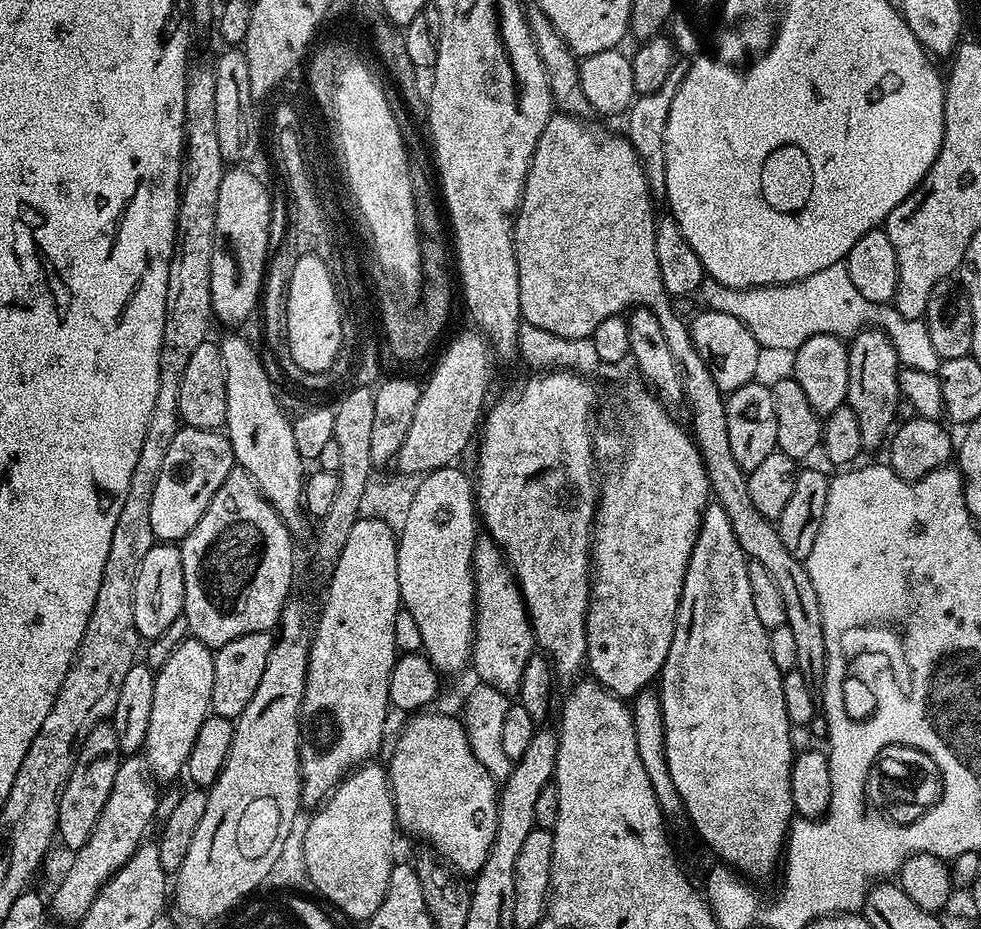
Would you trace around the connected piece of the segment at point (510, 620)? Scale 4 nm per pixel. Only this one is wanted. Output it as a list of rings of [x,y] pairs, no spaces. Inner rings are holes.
[[[497,545],[492,547],[492,552],[480,552],[475,546],[472,567],[476,588],[476,628],[470,664],[481,683],[494,686],[510,696],[521,684],[522,671],[536,648],[527,608],[511,568]]]

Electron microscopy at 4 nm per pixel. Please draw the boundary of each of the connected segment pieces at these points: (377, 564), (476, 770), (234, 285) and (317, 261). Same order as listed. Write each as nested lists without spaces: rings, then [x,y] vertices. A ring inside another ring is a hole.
[[[361,516],[354,522],[350,534],[346,534],[346,546],[342,546],[342,558],[338,558],[338,566],[334,566],[332,575],[327,577],[326,584],[328,584],[328,593],[324,596],[324,609],[321,610],[320,616],[318,612],[318,619],[314,624],[312,649],[308,655],[308,669],[306,670],[306,690],[300,707],[300,803],[308,810],[323,804],[336,785],[349,772],[371,761],[375,757],[372,755],[379,750],[380,743],[384,740],[384,723],[387,722],[388,710],[390,711],[388,691],[391,671],[394,670],[398,657],[394,642],[394,618],[402,610],[398,590],[398,532],[376,517]]]
[[[424,710],[413,715],[400,732],[392,757],[386,760],[388,785],[392,788],[392,801],[396,807],[396,823],[412,836],[425,840],[427,847],[443,858],[465,877],[475,877],[482,870],[494,844],[498,828],[498,784],[490,778],[486,766],[478,762],[470,748],[468,732],[463,723],[440,712]]]
[[[232,166],[225,171],[222,178],[222,186],[218,186],[218,214],[214,214],[214,254],[210,258],[210,294],[212,295],[212,314],[217,321],[224,324],[240,324],[243,320],[248,320],[252,316],[252,311],[257,311],[262,300],[262,289],[266,284],[264,279],[264,263],[268,260],[268,235],[272,232],[272,196],[268,193],[268,188],[244,166]]]
[[[298,256],[287,288],[286,330],[290,351],[302,370],[324,372],[339,358],[343,346],[340,299],[332,272],[326,270],[326,262],[318,256]]]

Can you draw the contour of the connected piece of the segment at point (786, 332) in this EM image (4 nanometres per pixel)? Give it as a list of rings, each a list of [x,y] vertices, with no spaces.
[[[844,262],[826,266],[826,270],[818,270],[818,274],[810,274],[810,278],[802,278],[798,282],[767,284],[761,288],[731,288],[706,278],[700,284],[698,299],[705,309],[738,318],[764,350],[795,350],[806,342],[806,338],[814,338],[814,334],[851,338],[873,324],[890,338],[903,367],[934,373],[940,371],[941,358],[938,350],[934,350],[934,342],[930,342],[927,323],[902,318],[895,306],[877,306],[866,302],[866,298],[862,298],[854,287],[848,265]]]

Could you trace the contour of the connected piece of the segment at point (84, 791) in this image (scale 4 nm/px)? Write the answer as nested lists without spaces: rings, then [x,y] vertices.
[[[105,722],[94,726],[94,730],[90,730],[90,734],[80,745],[70,778],[59,796],[57,835],[69,851],[81,849],[90,838],[98,814],[101,813],[110,796],[110,790],[114,787],[114,774],[118,774],[121,759],[118,734],[114,734],[111,723]]]

